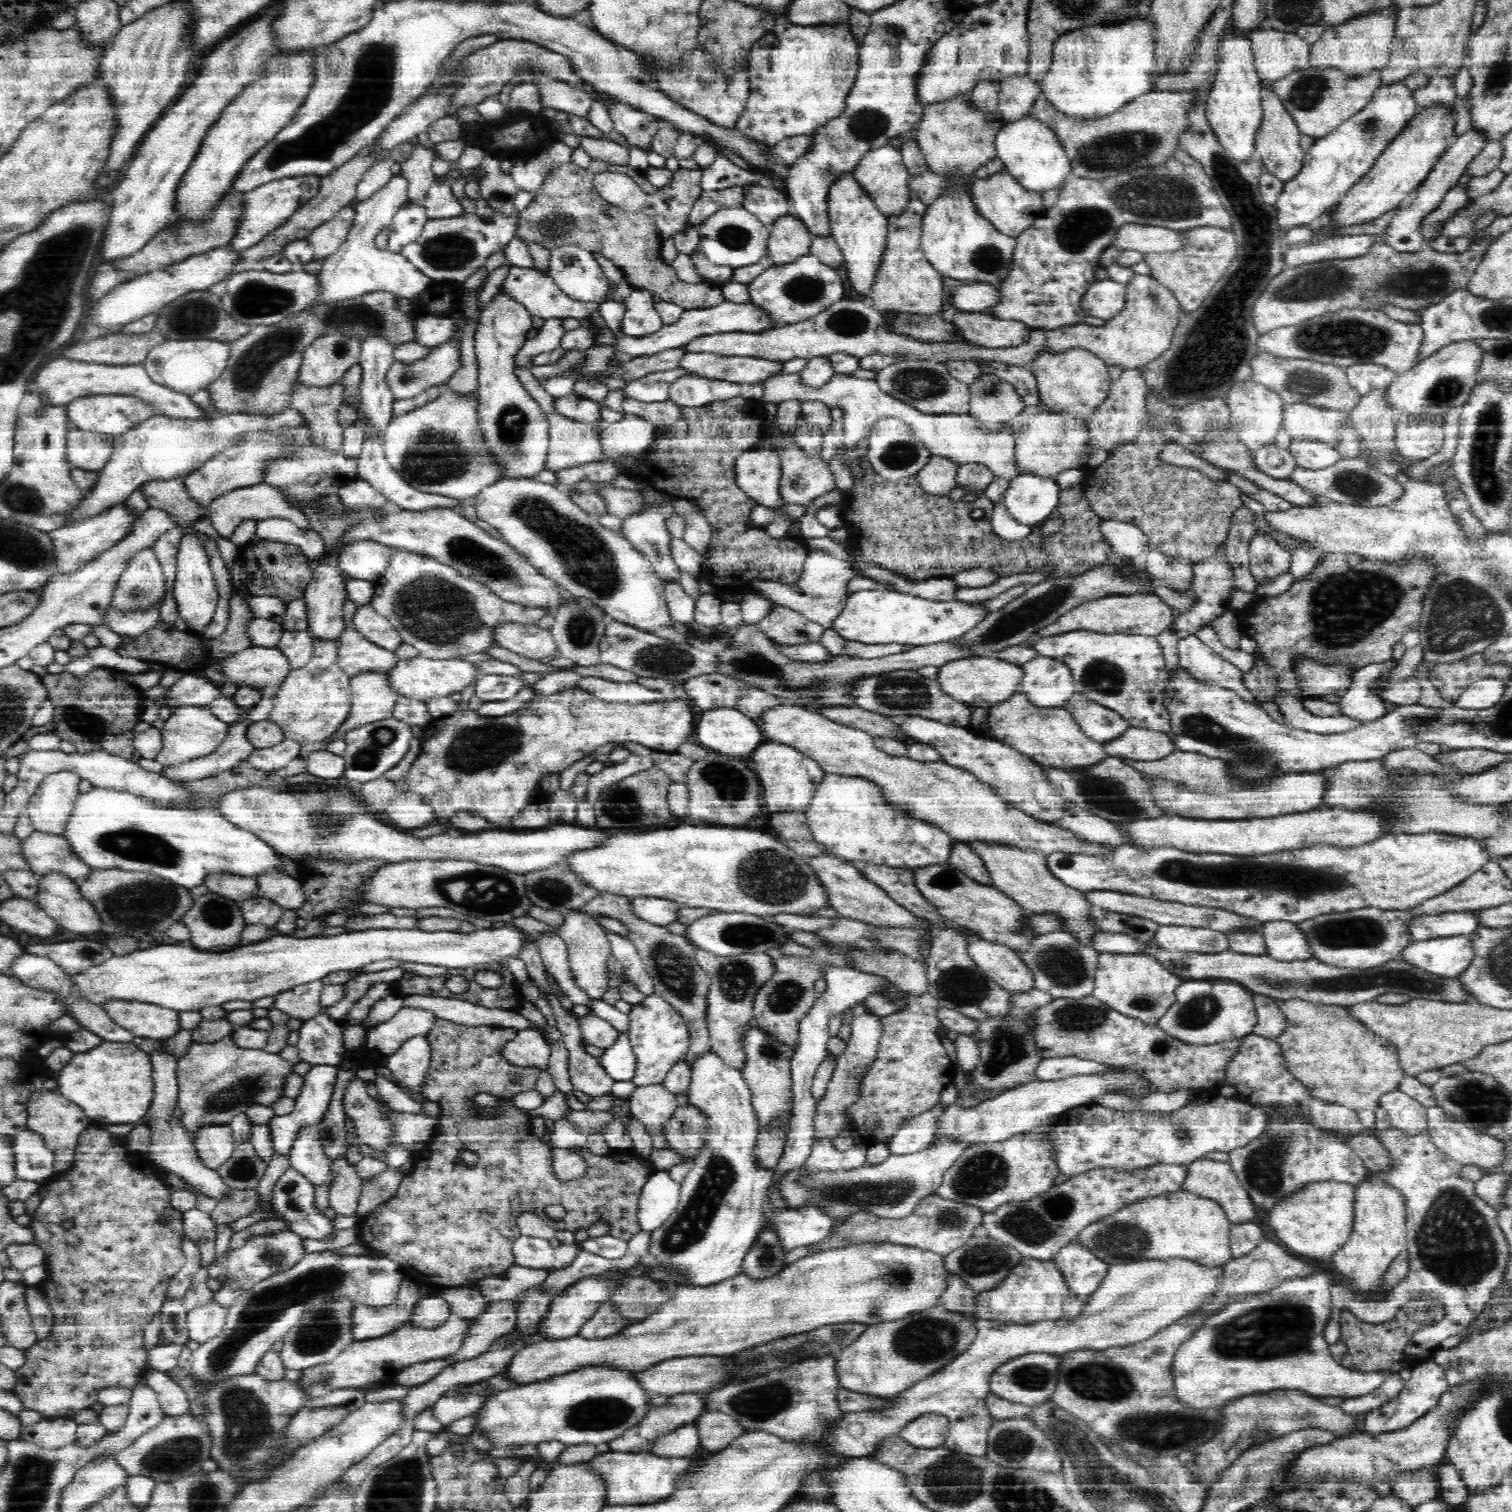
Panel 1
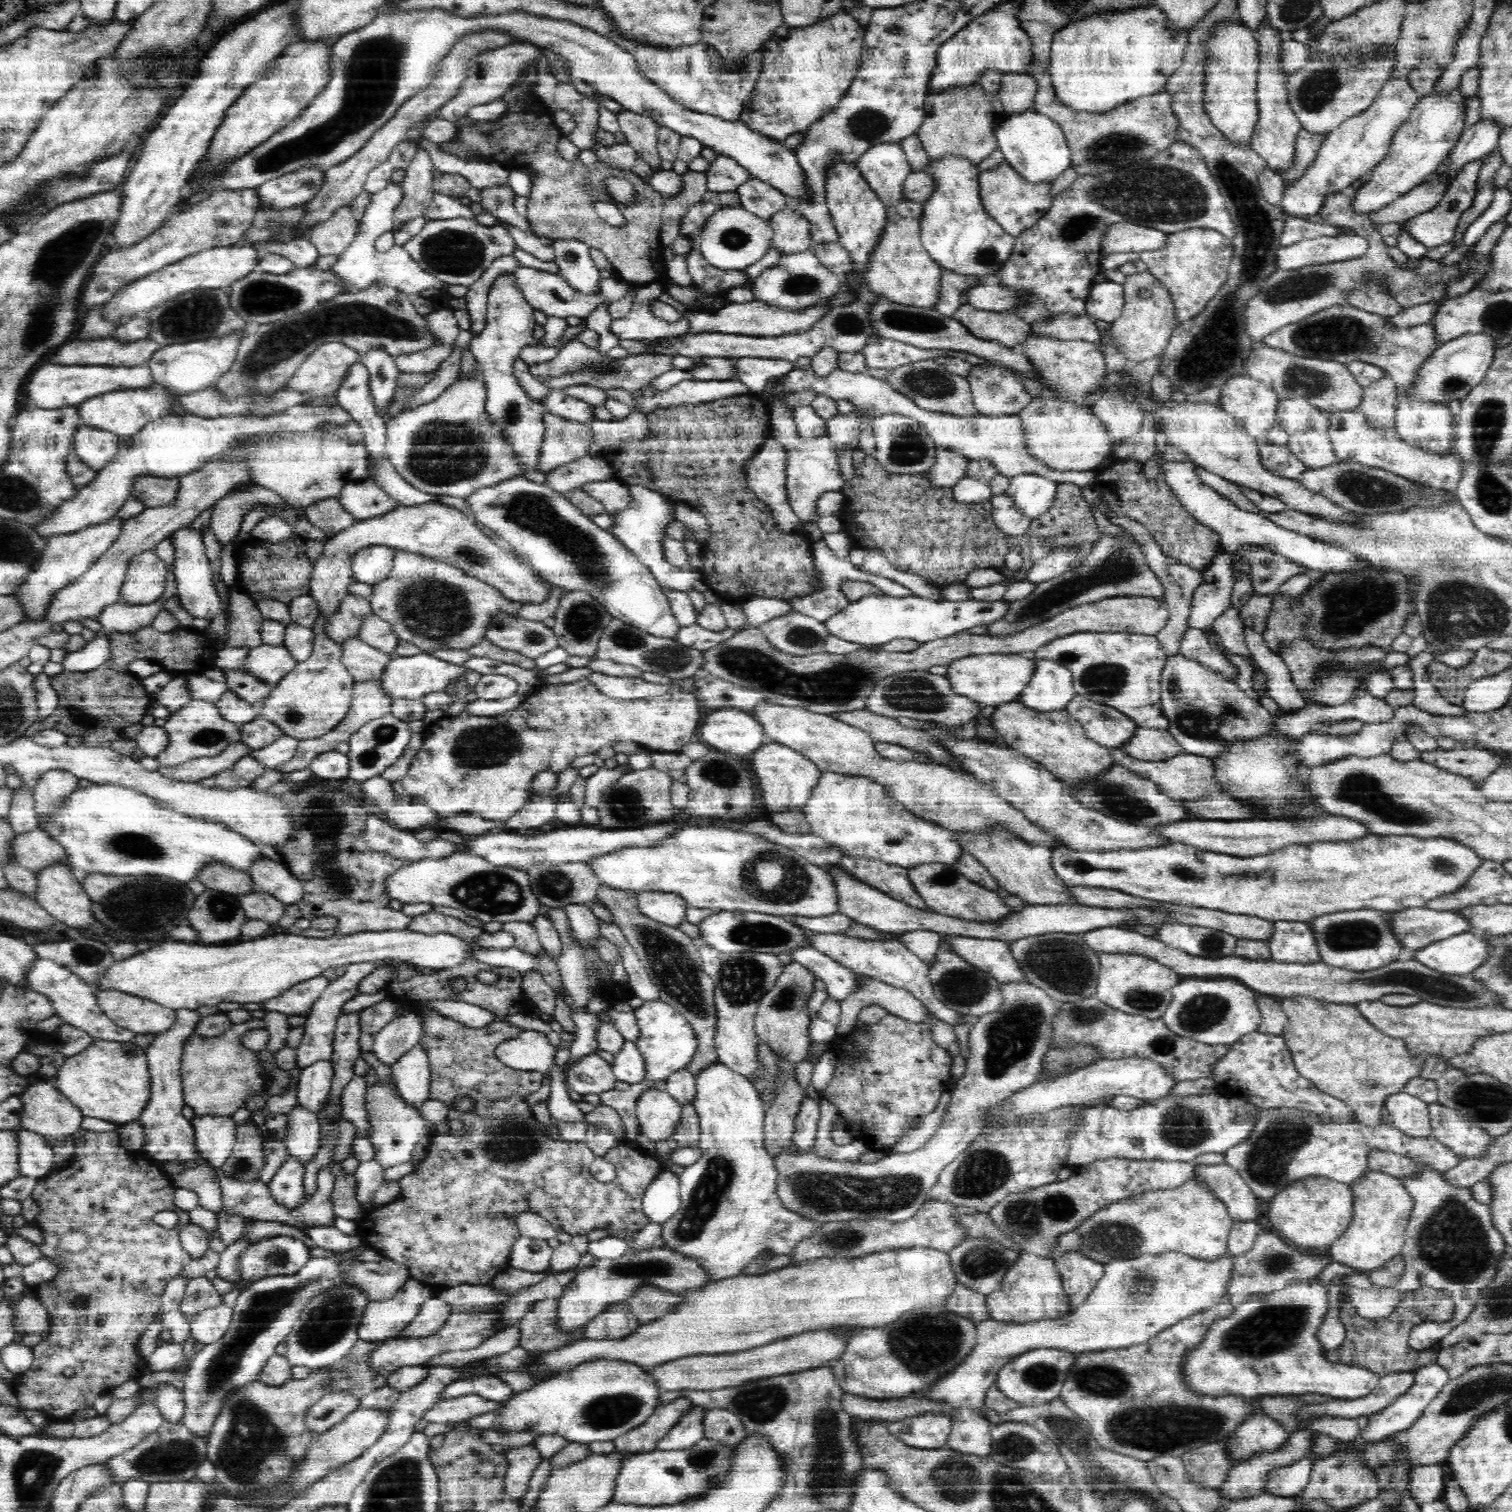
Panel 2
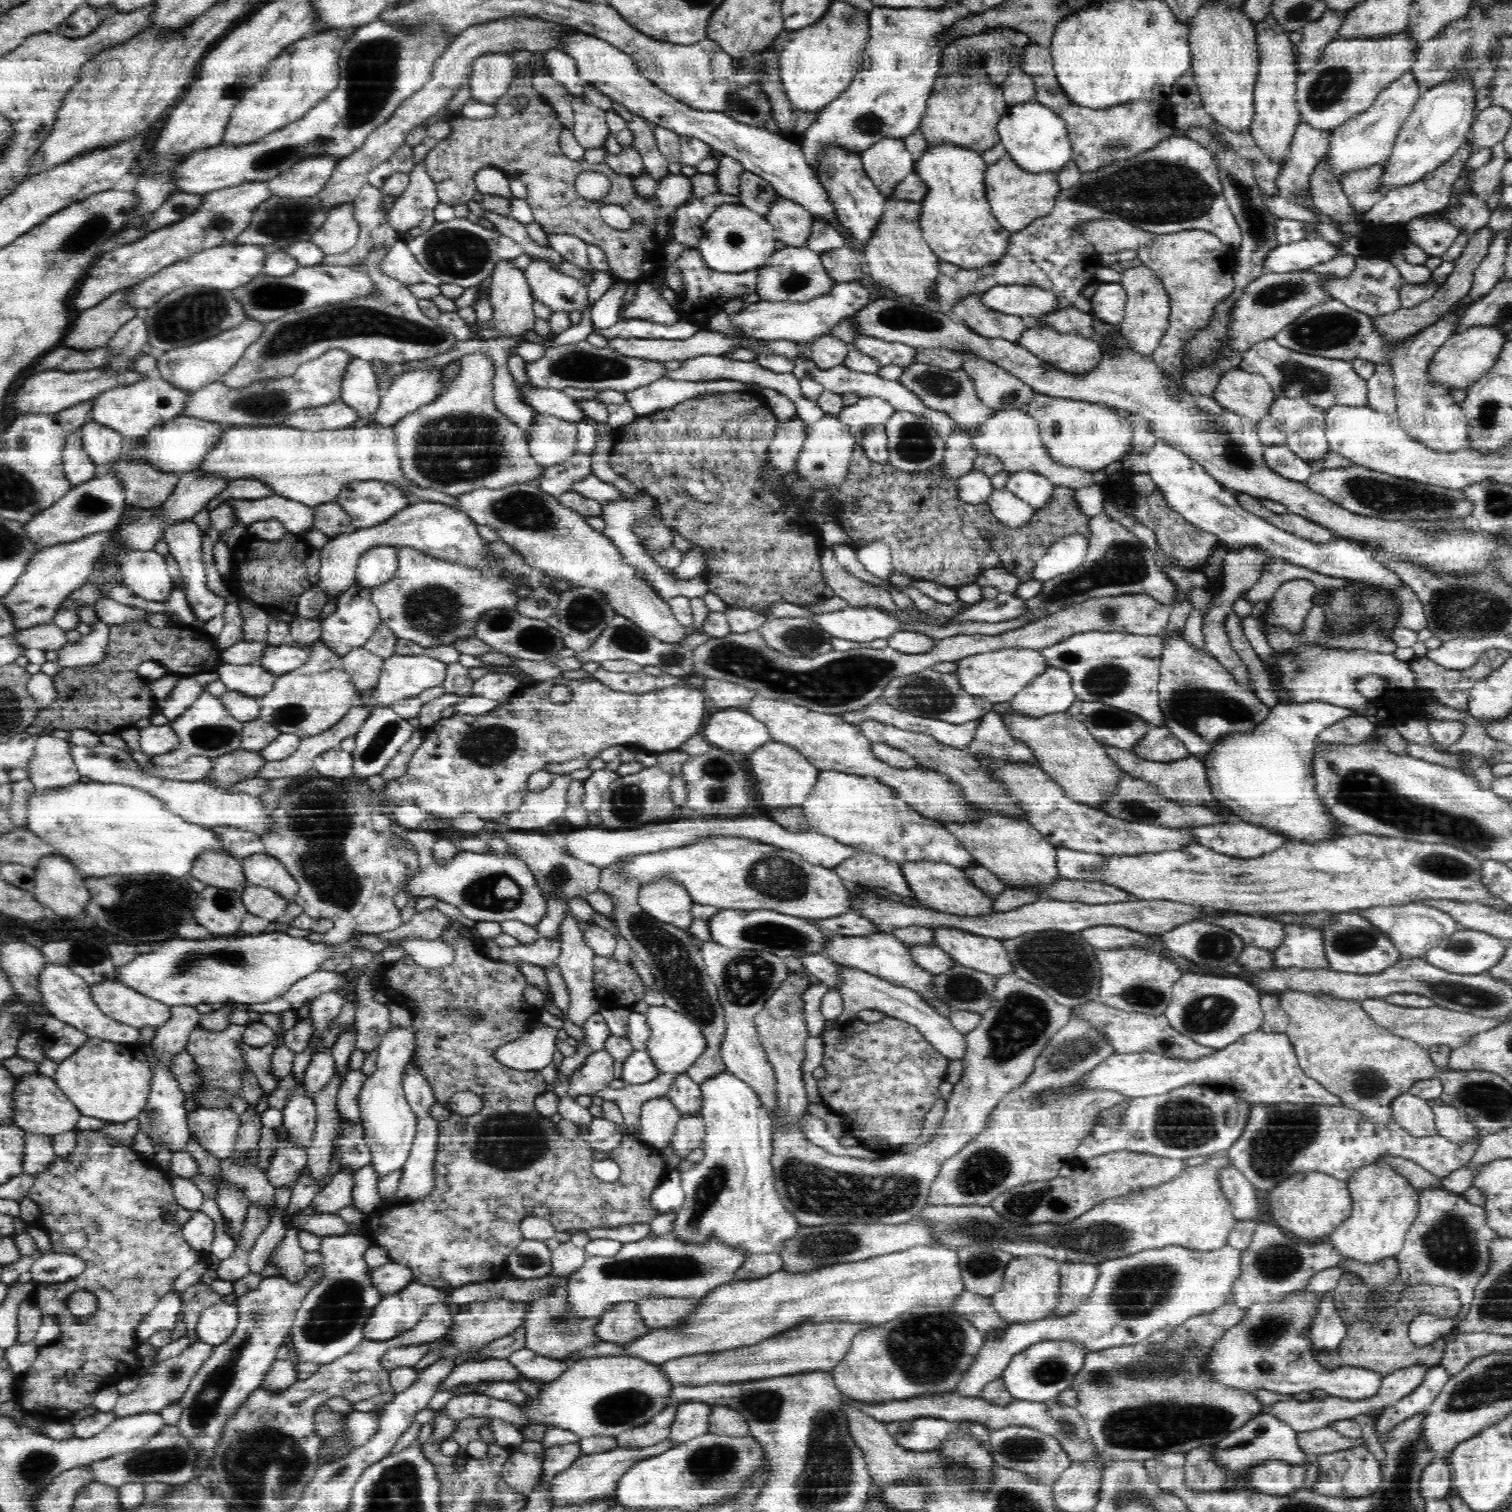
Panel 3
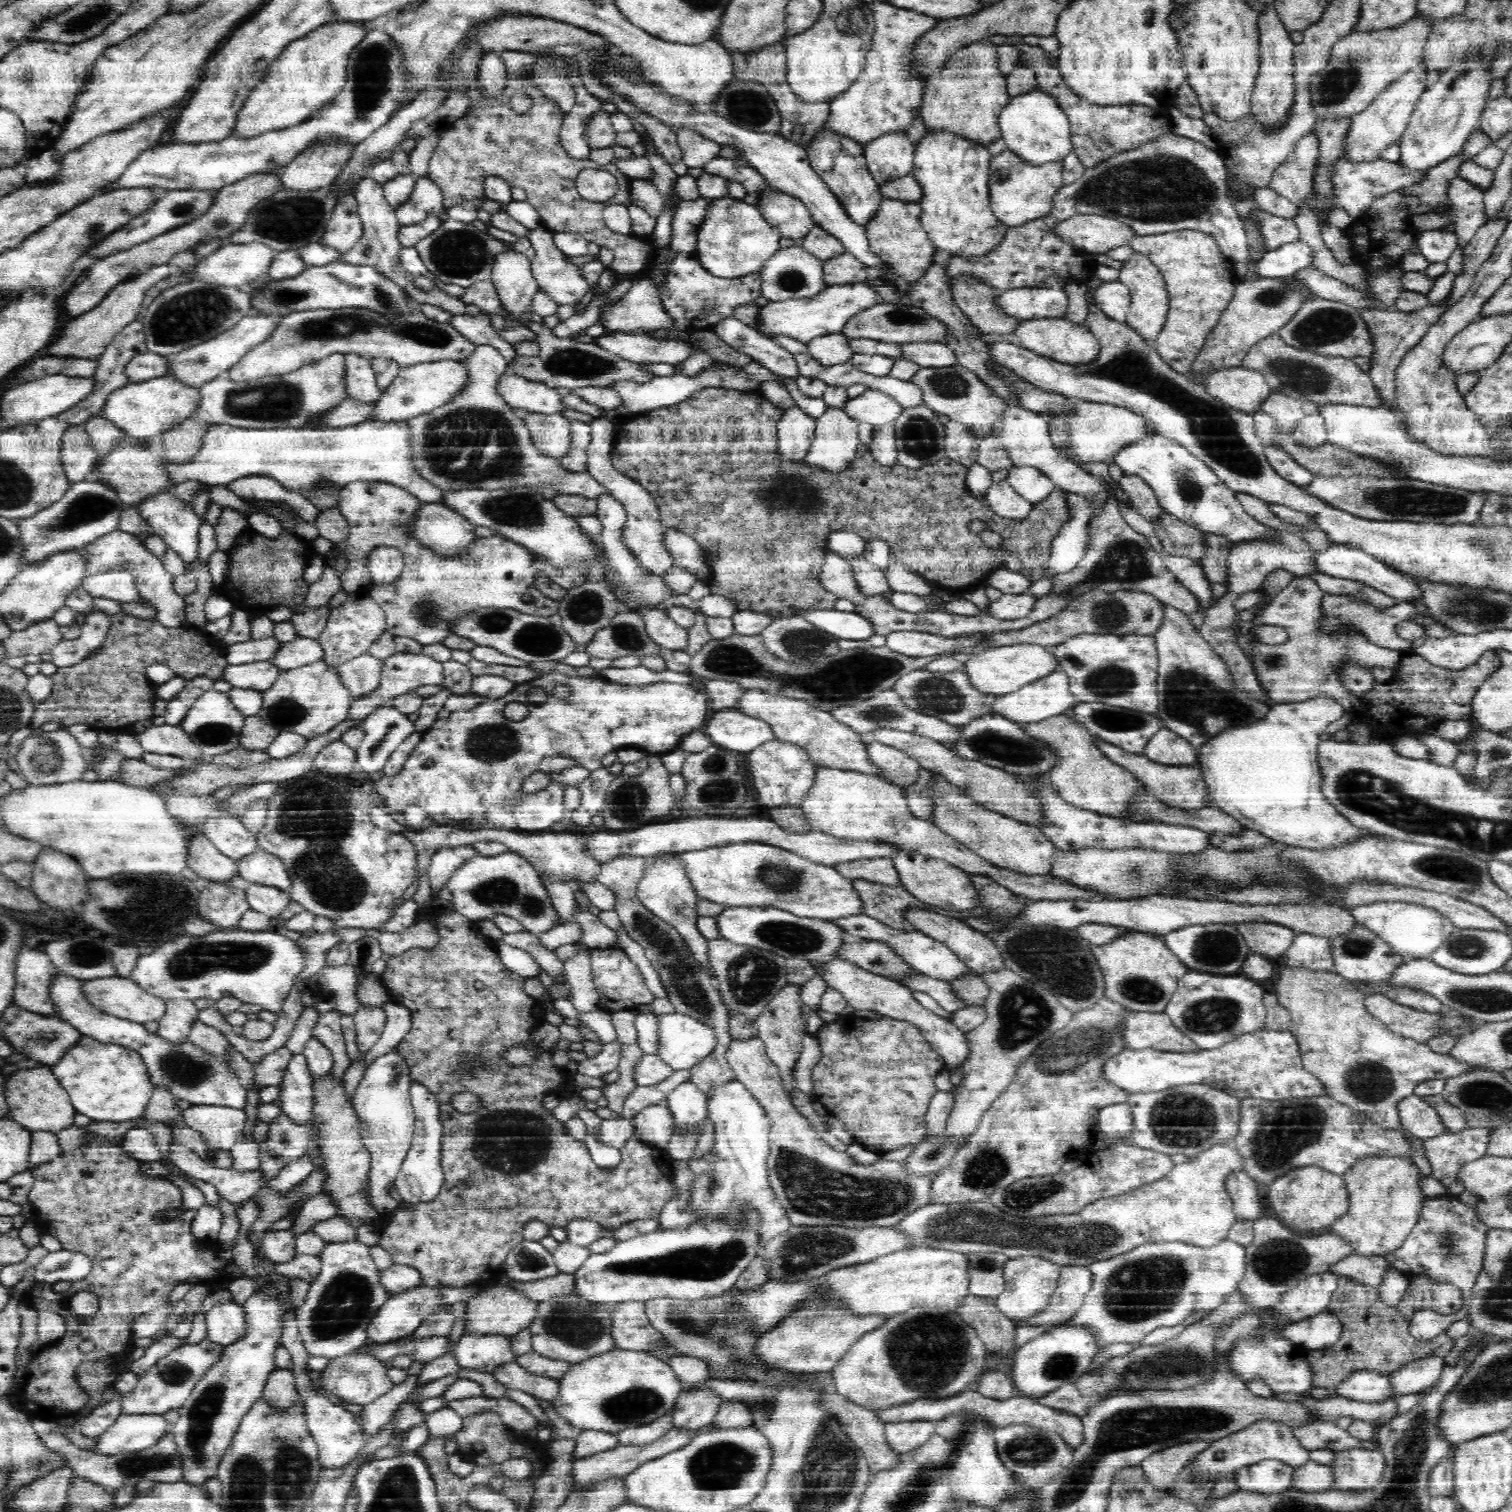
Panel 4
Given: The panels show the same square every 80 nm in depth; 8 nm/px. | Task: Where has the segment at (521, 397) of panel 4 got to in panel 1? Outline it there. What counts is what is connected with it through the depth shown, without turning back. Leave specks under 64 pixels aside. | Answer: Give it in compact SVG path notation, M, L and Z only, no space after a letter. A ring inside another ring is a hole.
M575 393L553 398L553 408L556 412L572 420L595 425L601 420L601 412L605 407L603 403L582 398Z

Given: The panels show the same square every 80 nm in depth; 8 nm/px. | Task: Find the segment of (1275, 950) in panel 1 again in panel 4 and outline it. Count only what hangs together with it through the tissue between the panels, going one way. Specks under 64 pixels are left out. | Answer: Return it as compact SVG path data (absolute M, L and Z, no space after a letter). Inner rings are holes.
M1297 932L1292 944L1282 955L1282 962L1287 963L1287 966L1333 971L1334 961L1326 937Z

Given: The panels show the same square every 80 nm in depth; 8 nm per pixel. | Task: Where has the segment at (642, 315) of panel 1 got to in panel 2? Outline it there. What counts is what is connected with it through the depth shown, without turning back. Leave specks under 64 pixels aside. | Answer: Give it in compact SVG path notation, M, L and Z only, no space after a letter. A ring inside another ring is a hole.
M658 282L639 286L628 314L613 320L612 333L619 339L626 340L658 340L665 336L688 336L688 319L666 323L650 312L650 304L657 300L661 293L662 285Z

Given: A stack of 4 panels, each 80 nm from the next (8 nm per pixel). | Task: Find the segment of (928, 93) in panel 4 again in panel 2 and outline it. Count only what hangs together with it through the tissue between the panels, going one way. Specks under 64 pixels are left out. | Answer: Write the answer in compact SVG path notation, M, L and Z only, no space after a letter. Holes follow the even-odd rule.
M978 83L928 95L925 110L925 120L915 134L927 152L929 162L944 154L963 155L974 163L982 162L998 149L996 130L1008 118L997 94L988 94Z

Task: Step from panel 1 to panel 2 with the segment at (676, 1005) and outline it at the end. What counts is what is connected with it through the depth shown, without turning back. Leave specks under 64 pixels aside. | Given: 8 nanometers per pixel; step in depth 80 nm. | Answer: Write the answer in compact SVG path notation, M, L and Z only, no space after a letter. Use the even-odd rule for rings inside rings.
M601 884L596 899L614 915L614 922L622 929L626 940L644 965L650 980L658 988L660 1001L682 1014L694 1029L699 1046L692 1062L686 1066L686 1070L693 1076L698 1076L700 1072L704 1072L704 1068L710 1068L716 1062L720 1062L714 1048L716 1030L718 1030L718 1015L714 1005L715 983L705 972L703 962L700 960L697 940L690 938L677 927L644 916L637 907L637 894L638 892L631 892L631 890L618 890Z

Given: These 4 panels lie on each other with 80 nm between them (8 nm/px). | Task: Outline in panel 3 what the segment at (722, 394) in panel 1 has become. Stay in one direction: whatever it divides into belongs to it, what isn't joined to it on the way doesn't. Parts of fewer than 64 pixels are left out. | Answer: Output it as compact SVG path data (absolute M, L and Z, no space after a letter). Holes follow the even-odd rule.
M665 376L636 390L624 392L626 402L634 409L636 415L644 415L674 406L676 403L696 398L697 395L714 391L734 392L748 391L752 386L739 380L672 380Z

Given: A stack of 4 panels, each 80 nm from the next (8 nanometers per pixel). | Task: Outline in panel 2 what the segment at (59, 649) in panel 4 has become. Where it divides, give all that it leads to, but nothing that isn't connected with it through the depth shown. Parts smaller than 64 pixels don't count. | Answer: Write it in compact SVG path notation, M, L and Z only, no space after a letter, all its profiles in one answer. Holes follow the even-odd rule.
M99 631L90 642L85 642L81 650L68 653L61 663L65 671L87 672L109 662L111 648L109 637L106 633Z

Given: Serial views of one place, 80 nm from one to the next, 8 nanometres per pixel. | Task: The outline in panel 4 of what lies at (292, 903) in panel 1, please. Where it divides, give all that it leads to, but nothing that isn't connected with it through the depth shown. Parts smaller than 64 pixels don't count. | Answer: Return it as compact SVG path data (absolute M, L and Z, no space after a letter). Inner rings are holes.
M262 848L238 860L238 874L248 882L275 886L284 891L290 891L292 887L282 859Z

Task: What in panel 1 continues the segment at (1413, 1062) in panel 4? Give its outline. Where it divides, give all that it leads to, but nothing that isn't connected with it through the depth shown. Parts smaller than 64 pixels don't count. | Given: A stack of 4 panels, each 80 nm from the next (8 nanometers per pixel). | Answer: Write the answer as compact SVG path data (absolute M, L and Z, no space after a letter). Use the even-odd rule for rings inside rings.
M1298 998L1279 1001L1278 1006L1288 1026L1276 1040L1292 1075L1306 1083L1316 1097L1356 1111L1365 1128L1374 1129L1374 1110L1383 1094L1398 1089L1400 1080L1407 1077L1397 1044L1381 1038L1367 1024L1360 1023L1352 1016L1351 1008L1310 1003Z

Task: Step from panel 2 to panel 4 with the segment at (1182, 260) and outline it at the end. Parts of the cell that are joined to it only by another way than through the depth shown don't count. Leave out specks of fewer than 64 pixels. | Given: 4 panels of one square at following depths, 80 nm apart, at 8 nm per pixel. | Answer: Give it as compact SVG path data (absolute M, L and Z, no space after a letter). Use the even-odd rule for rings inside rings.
M1188 229L1136 235L1127 245L1135 252L1146 254L1159 267L1169 294L1167 320L1158 334L1155 349L1176 372L1190 373L1191 364L1203 349L1208 334L1232 300L1238 281L1226 269L1224 254L1216 240L1204 232Z

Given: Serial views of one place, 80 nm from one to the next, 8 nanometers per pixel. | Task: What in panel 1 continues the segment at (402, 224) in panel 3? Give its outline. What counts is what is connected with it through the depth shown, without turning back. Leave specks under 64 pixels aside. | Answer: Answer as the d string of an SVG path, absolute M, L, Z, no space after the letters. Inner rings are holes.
M414 143L409 158L401 163L401 173L408 186L407 204L418 204L427 198L428 190L435 184L437 177L433 171L434 153L420 143Z

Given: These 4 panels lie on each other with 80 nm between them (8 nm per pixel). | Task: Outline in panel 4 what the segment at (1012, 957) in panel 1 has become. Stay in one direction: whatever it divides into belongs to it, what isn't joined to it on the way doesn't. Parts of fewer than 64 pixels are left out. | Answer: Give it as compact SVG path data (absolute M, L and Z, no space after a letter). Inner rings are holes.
M917 907L906 908L904 917L917 930L945 944L974 973L982 975L985 971L1002 970L1002 968L1005 968L1004 958L1001 957L1000 950L996 949L996 943L992 942L988 935L972 929L963 920Z

